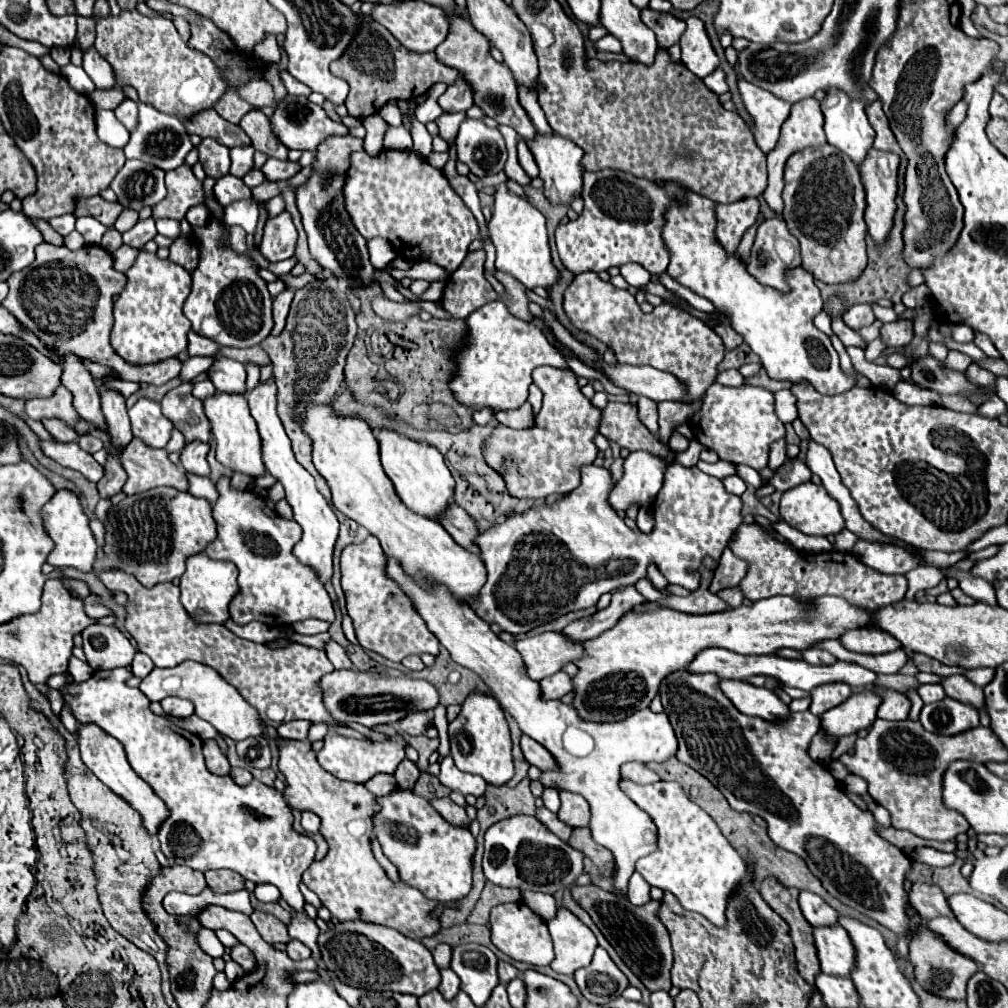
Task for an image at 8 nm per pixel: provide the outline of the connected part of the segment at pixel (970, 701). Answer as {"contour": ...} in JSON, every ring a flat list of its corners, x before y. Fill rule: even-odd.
{"contour":[[963,675,943,677,943,689,955,701,961,701,965,705,973,705,977,711,983,709,983,689,969,683]]}

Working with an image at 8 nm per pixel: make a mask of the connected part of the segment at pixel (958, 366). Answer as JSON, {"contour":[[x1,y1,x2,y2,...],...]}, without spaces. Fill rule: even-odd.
{"contour":[[951,351,947,355,947,359,943,361,943,365,947,365,947,369,953,369,953,371,967,371,967,367,971,365,971,357,967,357,959,351]]}

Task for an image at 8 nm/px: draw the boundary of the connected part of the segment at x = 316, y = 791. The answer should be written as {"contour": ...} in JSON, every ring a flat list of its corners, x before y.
{"contour":[[279,741,279,771,285,775,283,797,291,809,311,811,321,819,319,833,329,843,325,859,315,861,305,873,305,885,317,893,321,903,339,921,355,917,379,925,387,925,411,939,433,937,441,929,441,921,433,917,437,901,419,893,405,883,393,883,371,851,373,817,379,813,377,797,359,783,339,781,325,773,317,763,317,755,309,741]]}

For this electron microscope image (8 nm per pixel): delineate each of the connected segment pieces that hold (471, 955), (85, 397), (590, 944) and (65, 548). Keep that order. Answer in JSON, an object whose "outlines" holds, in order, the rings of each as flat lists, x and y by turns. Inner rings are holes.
{"outlines":[[[479,943,455,945,451,969,461,979,461,991,465,991,475,1005,483,1005,499,983,497,957,491,949]],[[63,355,57,359,63,365,61,383,71,391,77,415,91,423,95,429,107,429,105,415,101,413,101,399,91,373,75,355]],[[559,907,557,917,547,925,555,945,555,959,551,963,555,973,573,975,577,969,591,963,597,939,571,911]],[[57,491,43,505,41,519,45,521,45,531,49,531,49,537,55,543,55,547,51,549,51,553,47,557,47,563,53,565,55,569,73,567,73,569,79,569,83,573,89,573,91,561,95,561,95,557,97,557,97,543,95,543,95,537,87,525,89,519,81,509,79,499,71,491]]]}

